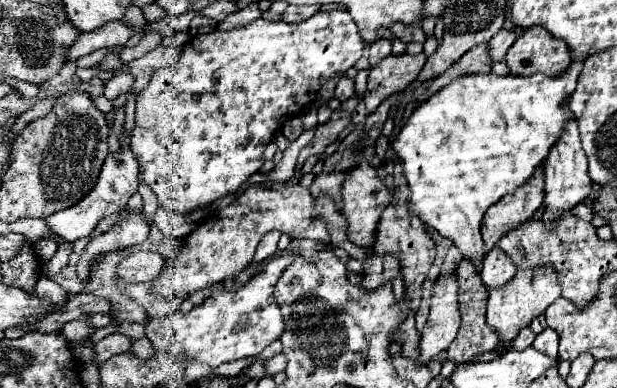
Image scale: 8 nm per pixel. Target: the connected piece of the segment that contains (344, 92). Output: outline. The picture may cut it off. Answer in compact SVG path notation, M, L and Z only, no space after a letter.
M341 77L337 87L335 87L335 97L339 101L347 101L353 95L353 91L355 91L355 81L349 77Z

